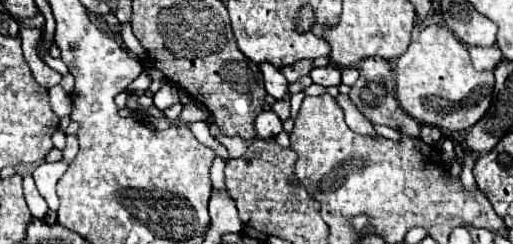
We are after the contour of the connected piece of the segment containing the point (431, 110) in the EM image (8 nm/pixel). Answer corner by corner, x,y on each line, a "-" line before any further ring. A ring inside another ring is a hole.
445,26
417,28
409,50
395,60
393,72
399,106
421,124
437,126
443,134
469,130
491,104
493,72
475,70
467,46

